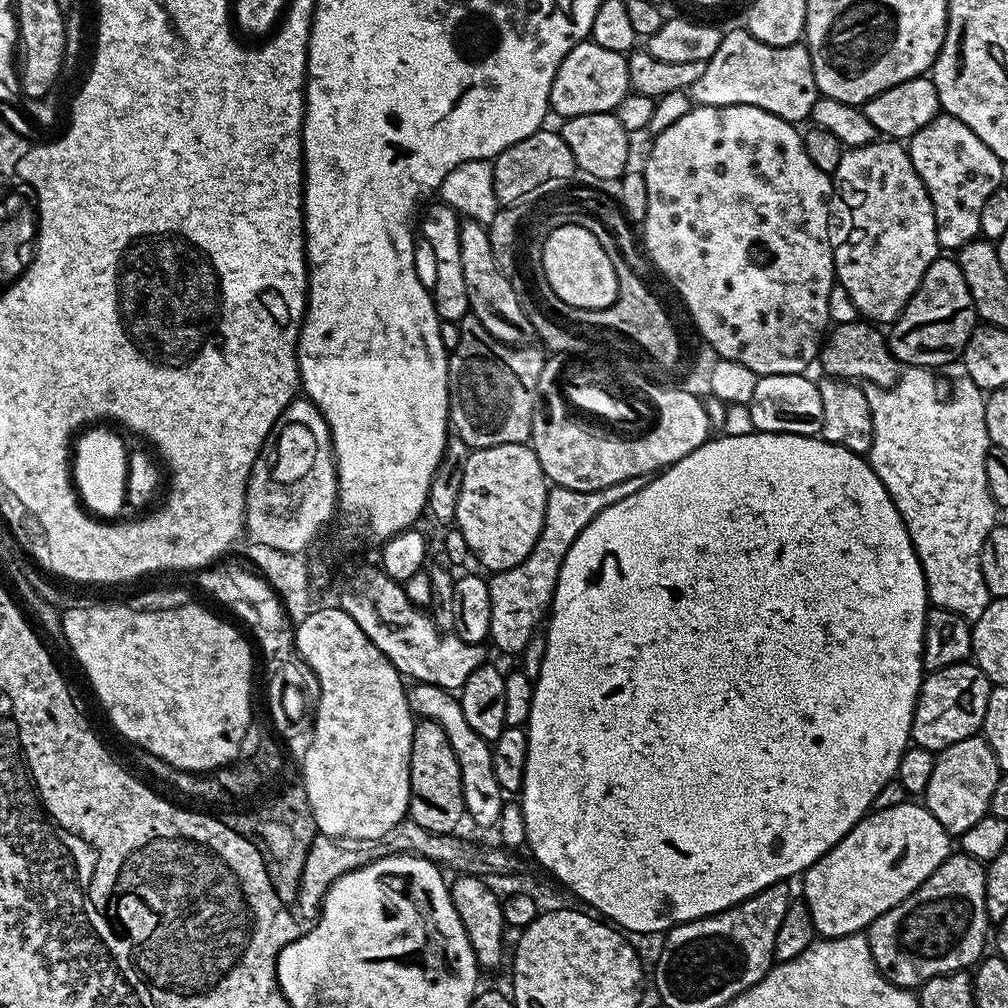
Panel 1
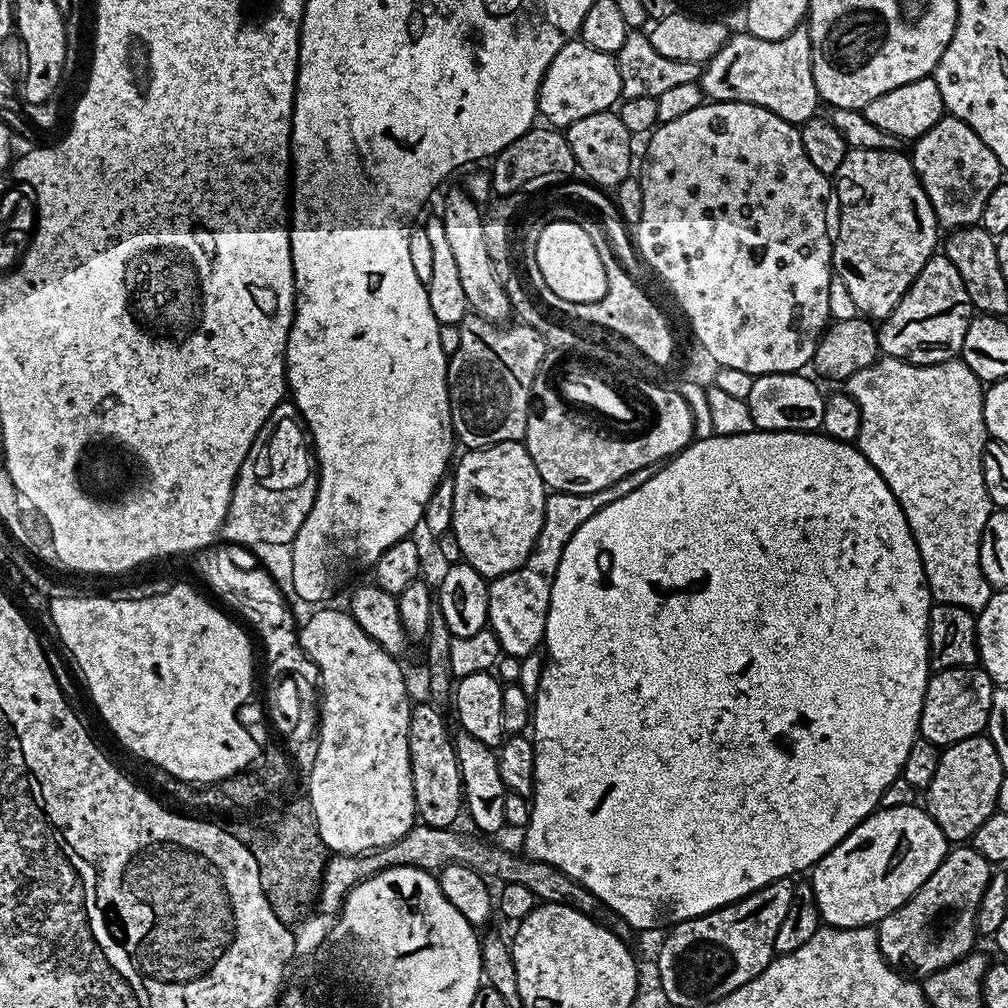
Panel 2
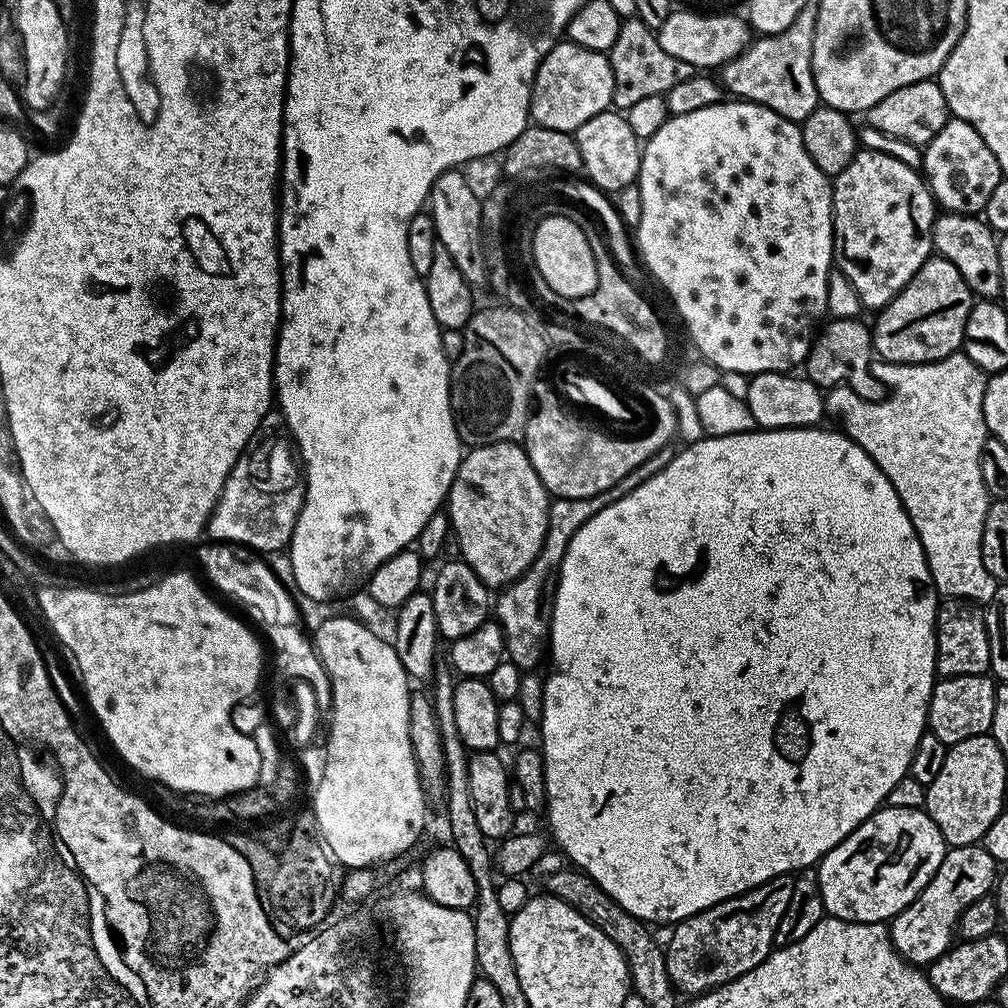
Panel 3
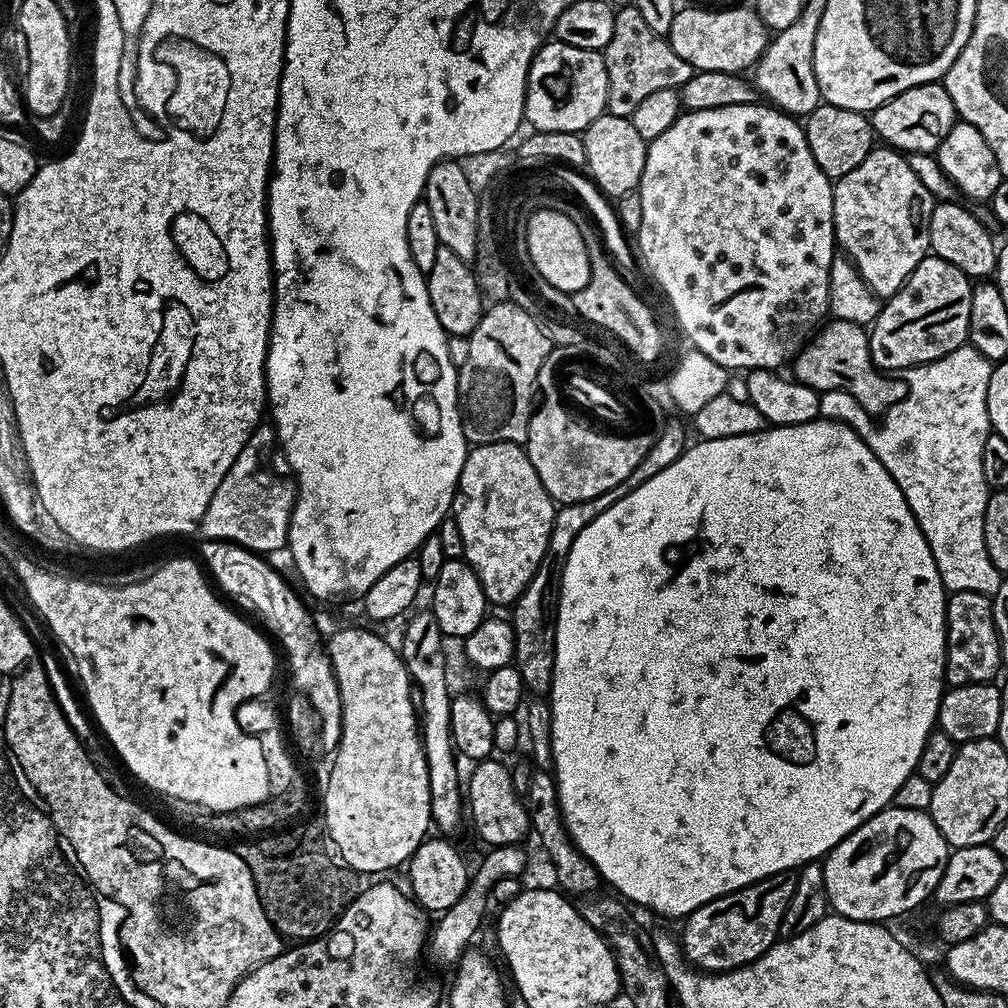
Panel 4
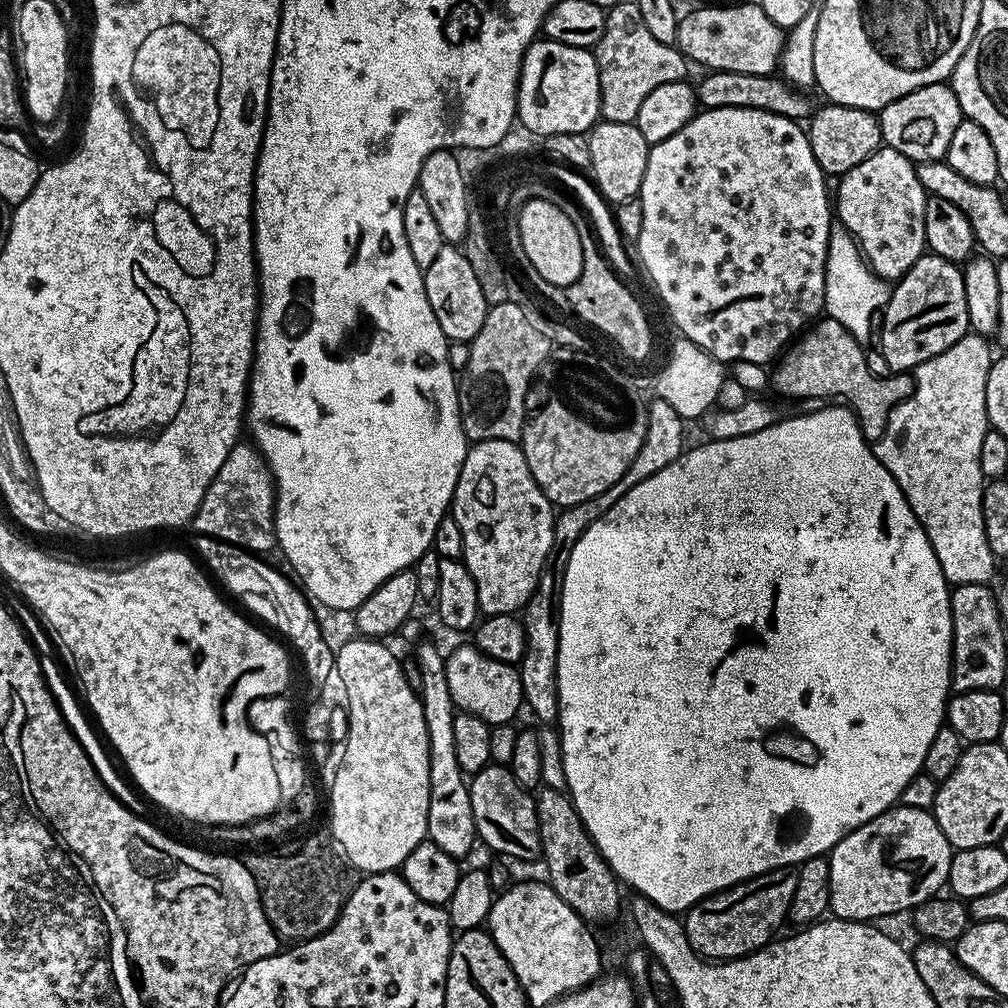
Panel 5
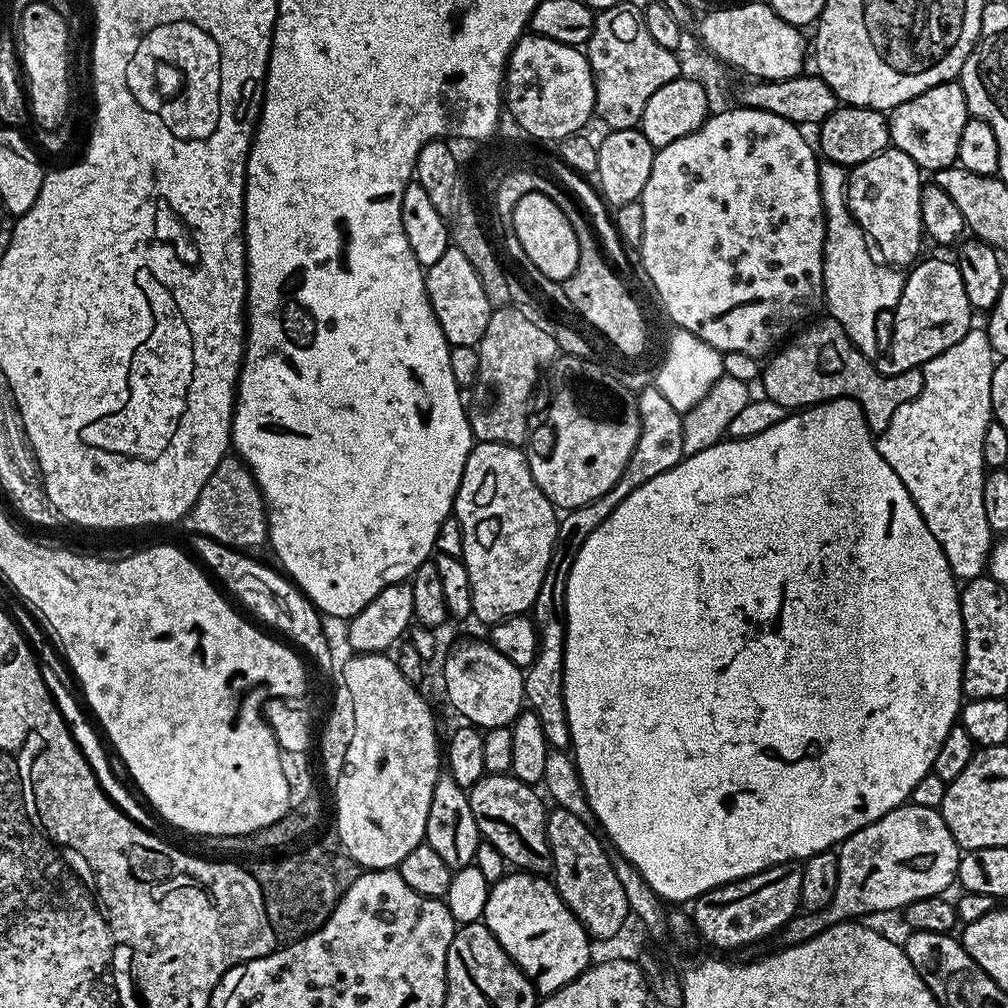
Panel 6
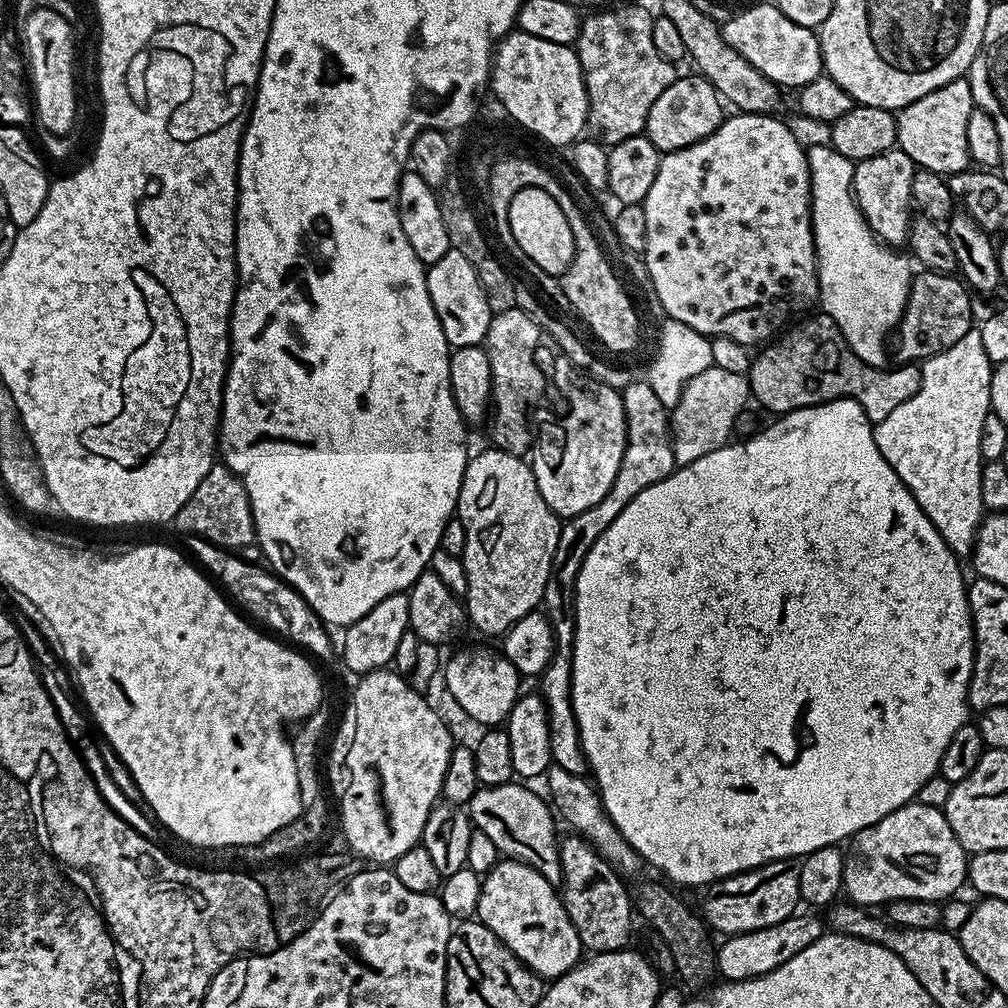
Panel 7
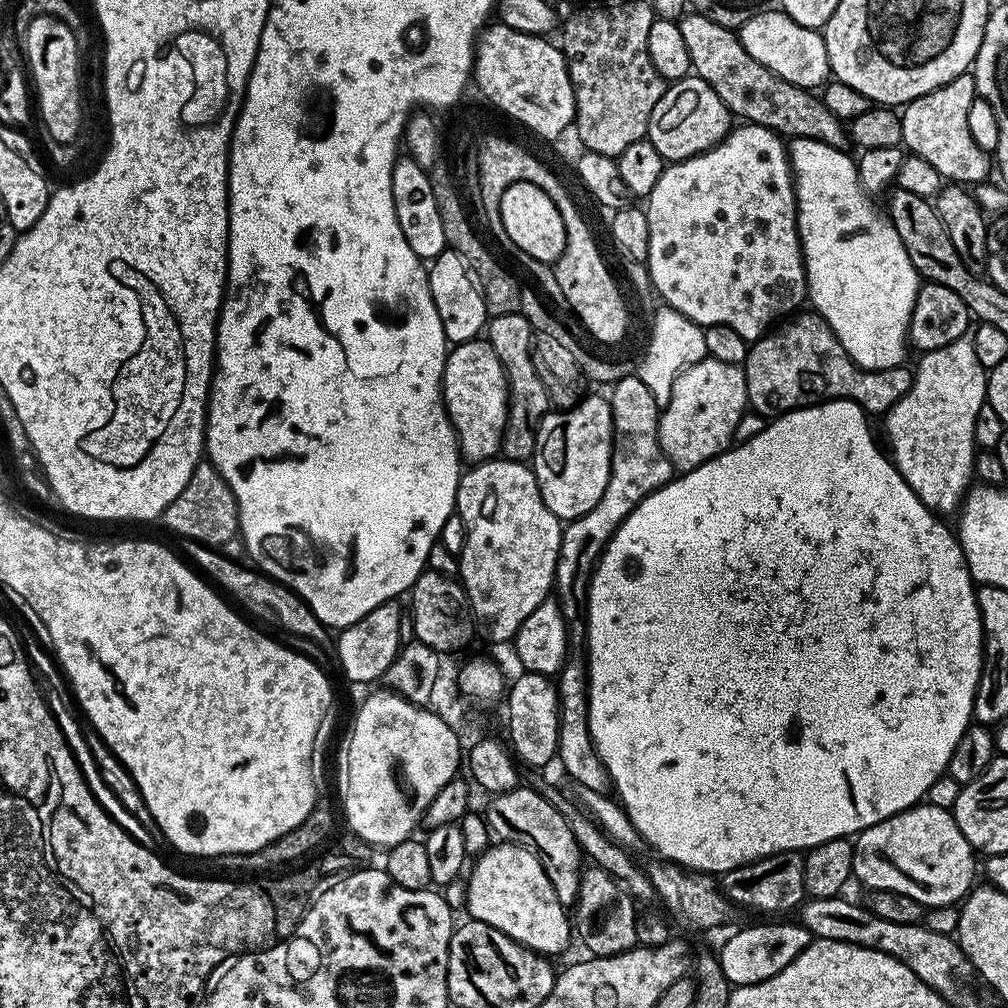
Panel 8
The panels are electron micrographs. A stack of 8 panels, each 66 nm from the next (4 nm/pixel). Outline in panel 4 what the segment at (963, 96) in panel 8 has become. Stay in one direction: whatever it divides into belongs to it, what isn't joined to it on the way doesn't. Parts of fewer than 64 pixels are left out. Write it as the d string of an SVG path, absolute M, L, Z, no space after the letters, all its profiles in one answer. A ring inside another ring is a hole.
M943 83L914 86L894 98L890 98L882 106L875 108L870 114L872 131L880 136L885 145L891 146L901 153L926 152L935 153L937 146L950 134L952 125L957 123L956 107L946 94Z

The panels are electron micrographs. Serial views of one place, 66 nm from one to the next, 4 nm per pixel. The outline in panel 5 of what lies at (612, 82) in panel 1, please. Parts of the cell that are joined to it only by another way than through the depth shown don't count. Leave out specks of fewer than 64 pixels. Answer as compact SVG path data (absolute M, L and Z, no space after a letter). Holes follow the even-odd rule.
M537 38L526 50L516 87L518 123L544 137L587 133L601 119L600 83L595 55L589 49Z

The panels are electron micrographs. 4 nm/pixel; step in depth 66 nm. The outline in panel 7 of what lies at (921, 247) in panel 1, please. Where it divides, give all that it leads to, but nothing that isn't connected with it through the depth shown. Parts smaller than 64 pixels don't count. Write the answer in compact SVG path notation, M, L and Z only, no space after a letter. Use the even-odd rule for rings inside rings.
M899 146L882 154L874 154L874 158L855 161L852 169L852 194L856 197L856 204L873 236L889 246L908 243L908 228L914 219L912 179L917 170L911 158Z

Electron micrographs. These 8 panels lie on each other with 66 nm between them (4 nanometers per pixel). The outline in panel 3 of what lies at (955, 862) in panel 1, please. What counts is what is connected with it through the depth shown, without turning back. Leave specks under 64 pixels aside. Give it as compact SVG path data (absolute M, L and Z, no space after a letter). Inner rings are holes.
M967 844L949 847L934 878L930 878L928 885L918 894L918 898L914 898L914 902L910 902L910 906L903 908L890 921L892 944L897 954L909 964L917 966L927 966L942 958L942 954L946 954L954 943L960 916L966 906L989 895L997 880L998 861L990 858L983 846Z

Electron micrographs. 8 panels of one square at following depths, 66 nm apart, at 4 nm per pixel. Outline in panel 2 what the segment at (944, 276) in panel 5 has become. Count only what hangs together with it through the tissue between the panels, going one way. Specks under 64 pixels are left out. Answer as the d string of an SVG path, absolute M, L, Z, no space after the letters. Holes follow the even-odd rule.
M933 255L926 266L922 266L922 270L916 275L916 281L906 290L898 306L894 306L892 313L879 325L880 352L894 360L905 360L907 364L941 364L955 360L962 350L962 342L973 315L970 294L966 294L966 286L962 286L962 274L958 274L958 266L954 266L948 256Z

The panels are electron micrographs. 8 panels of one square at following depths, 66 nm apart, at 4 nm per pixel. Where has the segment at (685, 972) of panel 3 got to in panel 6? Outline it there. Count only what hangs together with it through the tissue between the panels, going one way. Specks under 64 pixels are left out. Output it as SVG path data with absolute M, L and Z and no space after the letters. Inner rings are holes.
M799 863L775 864L758 874L697 896L690 908L692 923L699 939L716 948L740 948L743 944L752 944L778 931L798 912L801 886L802 867Z

